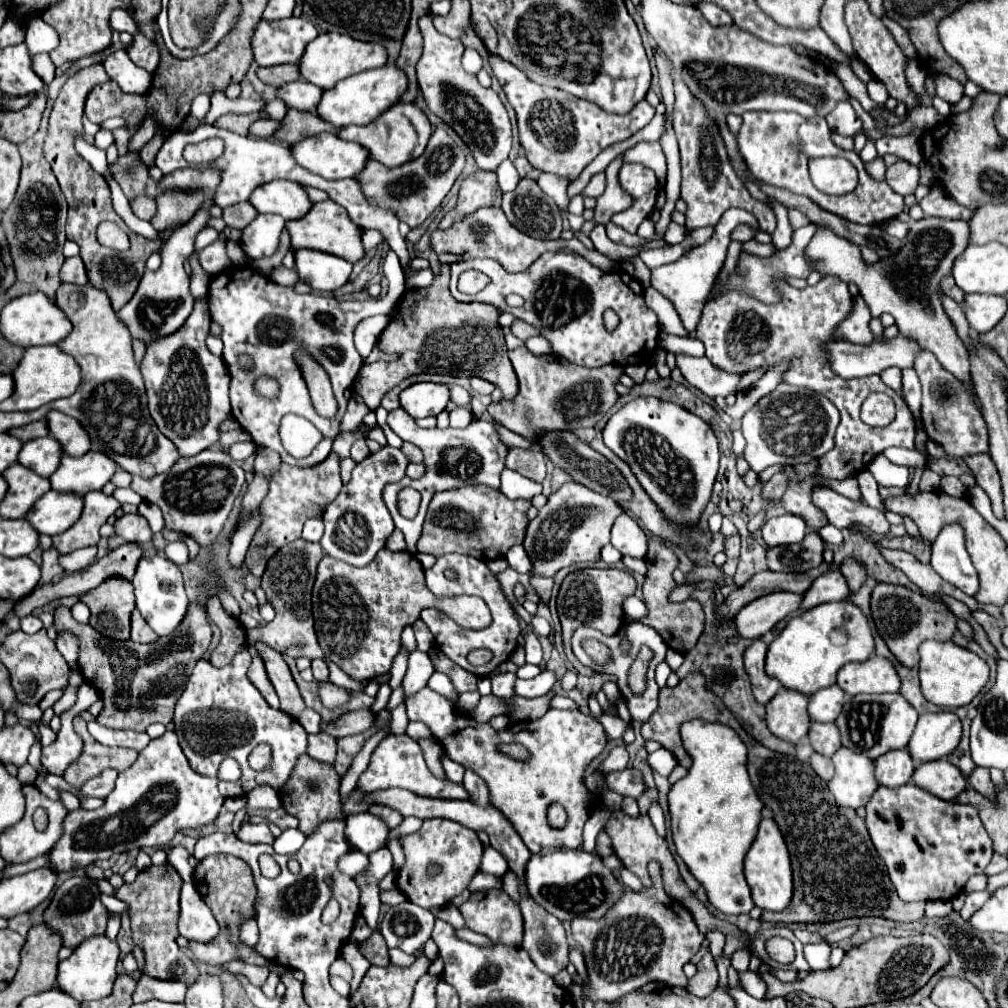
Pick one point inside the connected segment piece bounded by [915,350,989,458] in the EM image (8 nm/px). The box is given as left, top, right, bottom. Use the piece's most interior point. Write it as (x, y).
(948, 414)

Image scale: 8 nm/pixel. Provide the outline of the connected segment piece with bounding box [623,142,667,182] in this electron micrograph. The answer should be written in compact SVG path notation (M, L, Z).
M639 142L637 146L629 148L623 154L623 158L625 158L625 162L641 162L643 166L651 168L661 182L665 182L667 162L665 162L665 154L663 154L659 142Z

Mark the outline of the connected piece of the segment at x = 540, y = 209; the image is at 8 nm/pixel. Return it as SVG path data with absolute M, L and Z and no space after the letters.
M525 178L513 192L503 194L501 208L507 220L527 236L557 240L561 234L561 210L535 180Z

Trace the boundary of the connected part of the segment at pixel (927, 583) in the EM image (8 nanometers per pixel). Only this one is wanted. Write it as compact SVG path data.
M877 544L877 548L883 552L885 560L889 560L893 566L897 566L899 570L903 570L911 582L915 582L925 594L947 594L947 596L953 596L955 600L961 600L965 602L971 610L985 610L989 612L993 618L997 618L999 622L1003 622L1001 614L999 614L999 608L993 606L993 604L977 604L975 598L969 598L965 596L959 588L951 586L949 582L945 582L933 568L931 564L925 564L921 560L917 560L911 552L905 552L905 550L885 550Z

